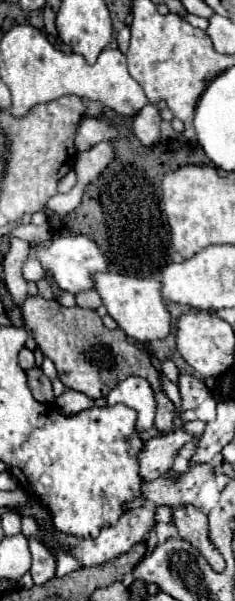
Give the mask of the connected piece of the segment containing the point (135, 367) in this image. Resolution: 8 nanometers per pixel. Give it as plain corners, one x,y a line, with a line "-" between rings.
39,295
27,297
21,305
21,313
25,319
25,327
33,333
39,349
45,357
49,357
59,373
61,383
67,389
85,393
91,399
107,397
107,393
129,375
137,375
149,381
149,385
155,391
157,399
157,415
155,415
155,427
161,433
169,433
173,429
175,419
175,405
169,401
169,397
161,389
159,373
151,365
145,351
141,351
137,345
129,343
125,333
121,329
107,329
101,321
101,317
93,309
81,309
81,307
61,307
55,299
43,299

